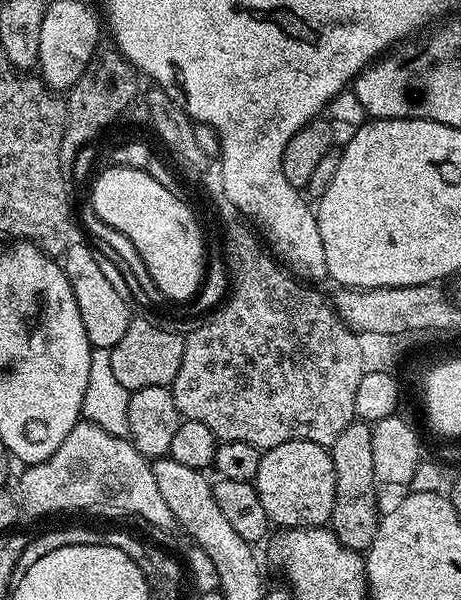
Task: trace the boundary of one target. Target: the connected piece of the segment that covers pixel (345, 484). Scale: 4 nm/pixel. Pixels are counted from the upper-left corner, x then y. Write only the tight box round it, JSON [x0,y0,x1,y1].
[330,419,382,551]

